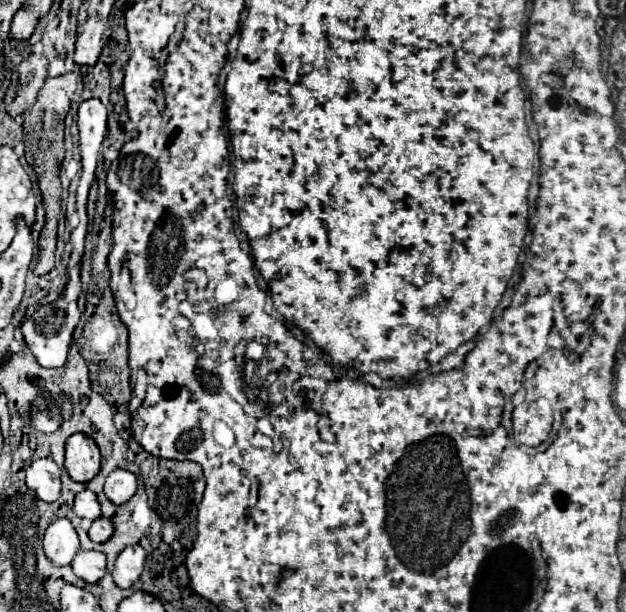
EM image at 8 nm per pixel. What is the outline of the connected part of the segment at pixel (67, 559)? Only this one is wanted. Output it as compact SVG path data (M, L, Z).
M67 518L53 520L45 532L43 548L53 564L57 566L71 564L75 554L79 552L79 538L73 524Z

